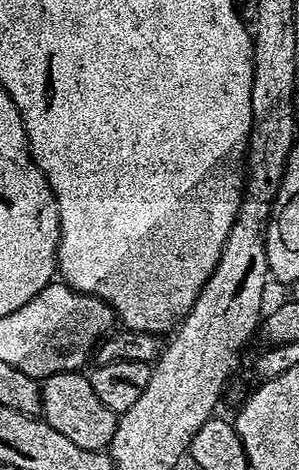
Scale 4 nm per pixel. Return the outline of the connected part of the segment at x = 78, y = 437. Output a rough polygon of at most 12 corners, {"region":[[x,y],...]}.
{"region":[[87,373],[43,379],[43,421],[78,448],[108,450],[118,415]]}

